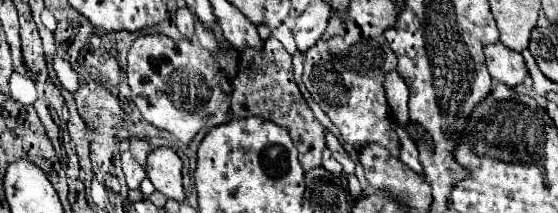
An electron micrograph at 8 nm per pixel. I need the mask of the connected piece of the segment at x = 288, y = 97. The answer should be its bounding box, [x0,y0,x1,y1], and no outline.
[231,38,327,172]

